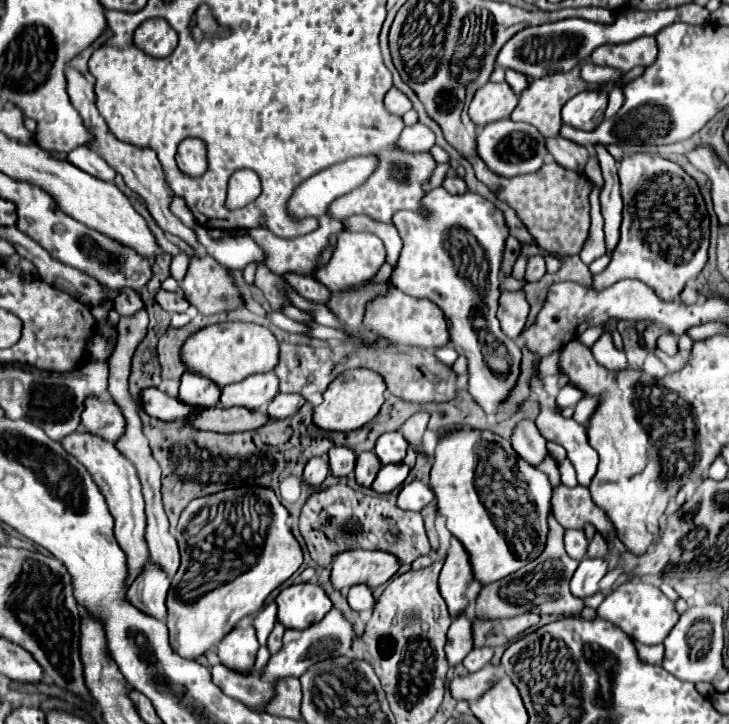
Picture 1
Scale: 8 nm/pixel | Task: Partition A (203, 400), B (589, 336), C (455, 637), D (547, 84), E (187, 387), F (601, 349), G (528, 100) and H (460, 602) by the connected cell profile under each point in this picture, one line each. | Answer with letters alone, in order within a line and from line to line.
A E
B
C
D G
F
H

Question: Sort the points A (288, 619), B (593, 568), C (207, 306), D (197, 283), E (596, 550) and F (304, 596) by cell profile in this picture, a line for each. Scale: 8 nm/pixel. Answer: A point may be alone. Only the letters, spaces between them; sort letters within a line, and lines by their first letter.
A F
B
C D
E

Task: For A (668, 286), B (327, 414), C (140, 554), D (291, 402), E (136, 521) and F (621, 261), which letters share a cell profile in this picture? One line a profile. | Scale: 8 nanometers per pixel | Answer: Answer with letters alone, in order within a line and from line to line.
A F
B
C E
D

